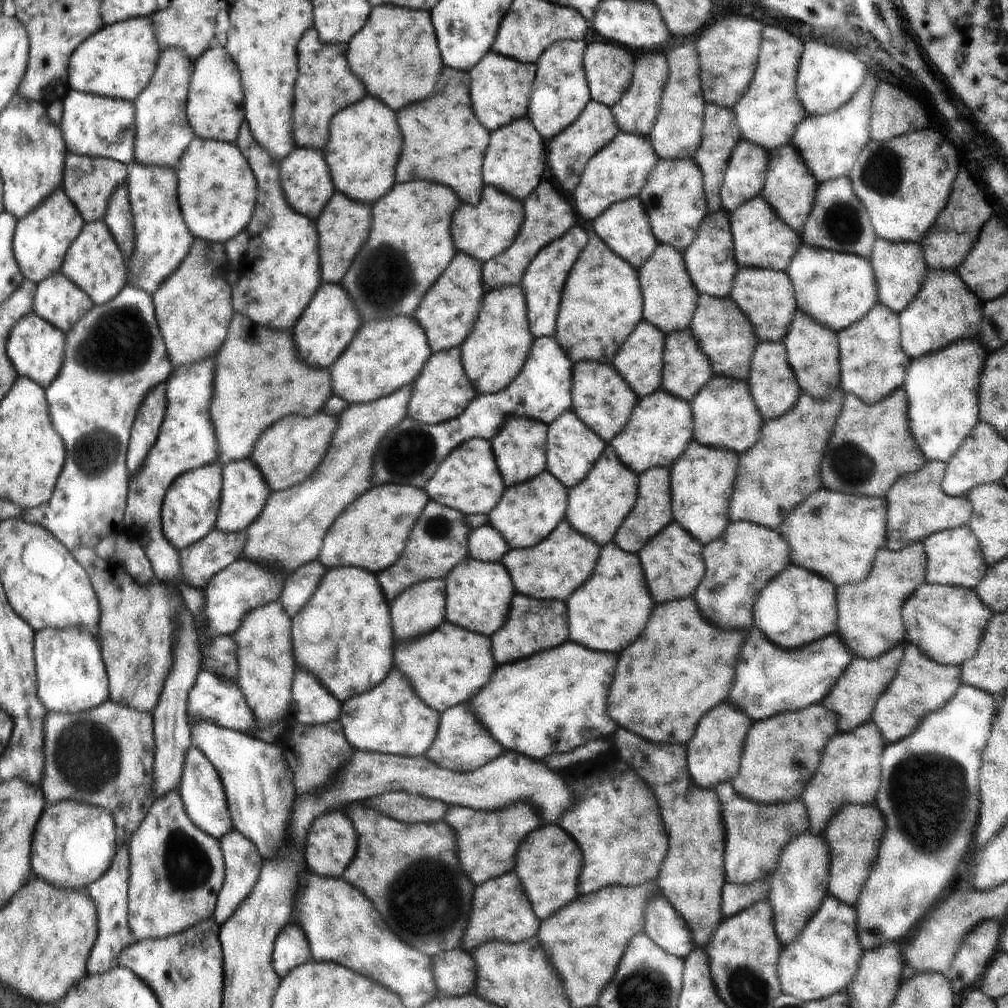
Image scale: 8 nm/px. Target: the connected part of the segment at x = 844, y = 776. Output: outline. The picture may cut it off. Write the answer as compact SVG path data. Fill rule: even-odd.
M872 720L860 726L850 733L836 732L829 738L825 746L824 756L821 758L820 768L817 770L816 777L802 794L802 802L808 807L809 813L809 832L813 835L822 836L825 828L830 821L841 812L845 806L850 805L874 805L876 802L877 790L881 788L881 754L885 750L886 742L882 738L881 730Z

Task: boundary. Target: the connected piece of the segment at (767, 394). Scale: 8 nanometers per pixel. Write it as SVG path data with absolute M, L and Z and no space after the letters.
M760 342L753 356L753 372L750 373L748 383L761 417L766 420L781 417L796 404L800 396L800 384L796 372L790 366L788 351L783 342Z

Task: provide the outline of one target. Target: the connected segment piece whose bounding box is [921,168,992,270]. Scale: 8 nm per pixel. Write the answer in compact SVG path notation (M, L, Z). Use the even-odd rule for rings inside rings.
M961 168L950 197L950 206L945 206L946 214L938 218L938 226L934 226L930 234L926 233L926 242L921 242L926 253L926 262L929 263L931 269L957 270L963 264L968 253L976 244L982 227L992 216L988 202L982 200L982 193L972 182L968 172Z

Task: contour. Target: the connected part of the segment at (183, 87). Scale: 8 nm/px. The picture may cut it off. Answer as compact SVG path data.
M171 47L161 51L162 66L149 84L149 88L135 102L137 106L137 158L141 165L176 170L180 157L196 136L189 123L189 80L193 62L183 51Z

